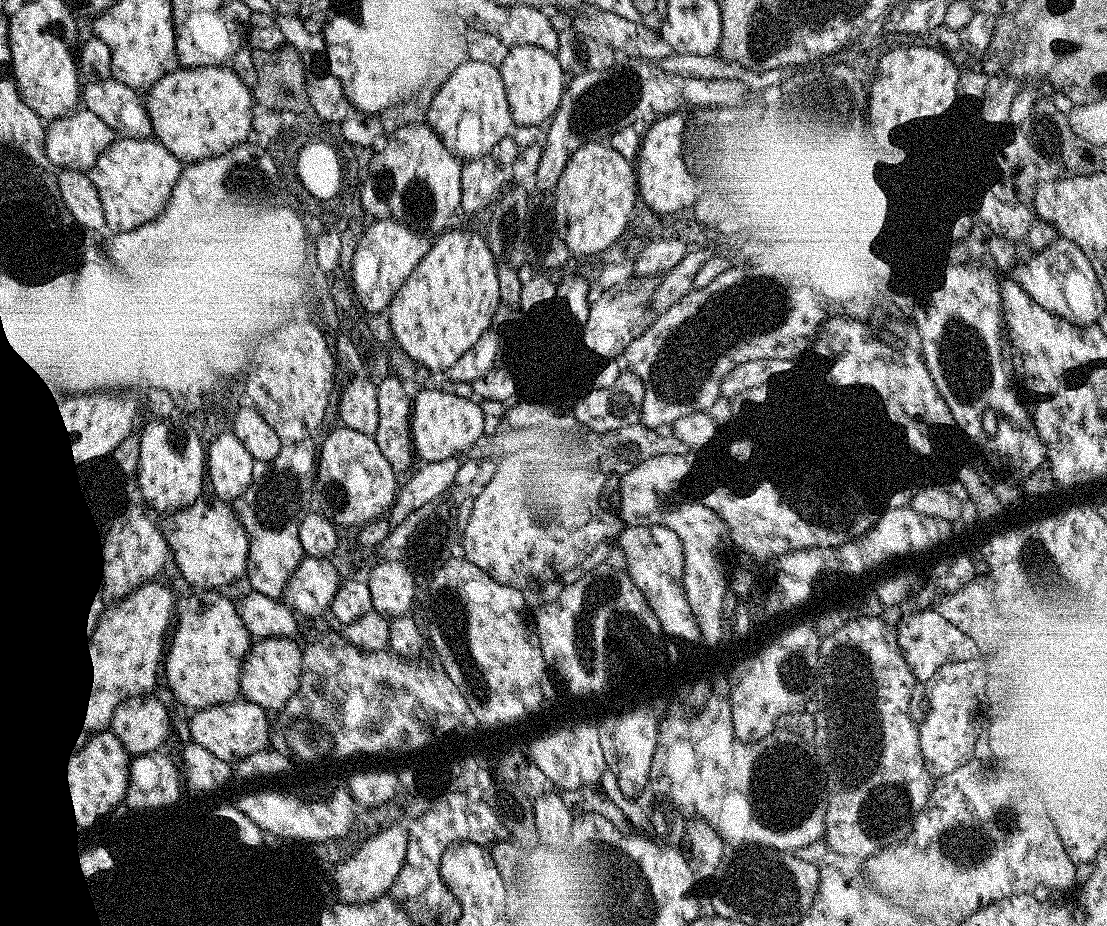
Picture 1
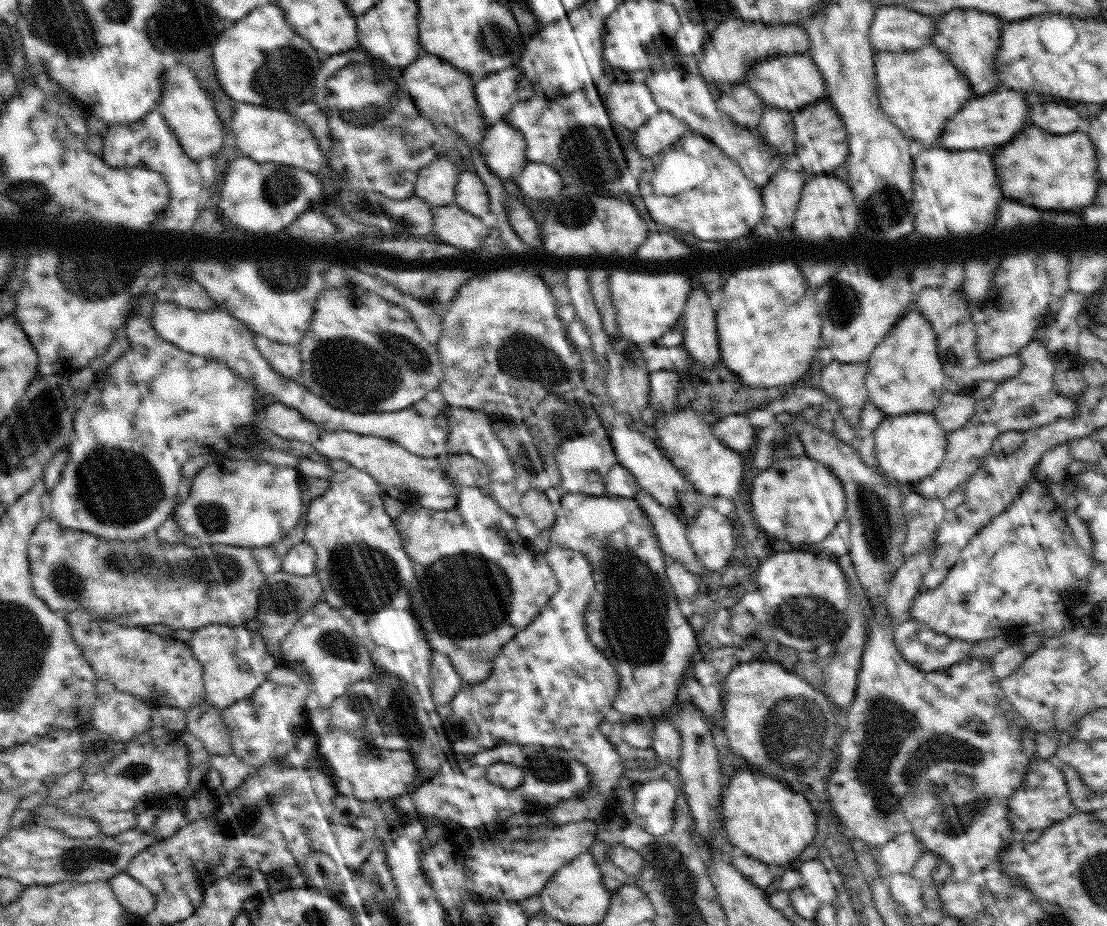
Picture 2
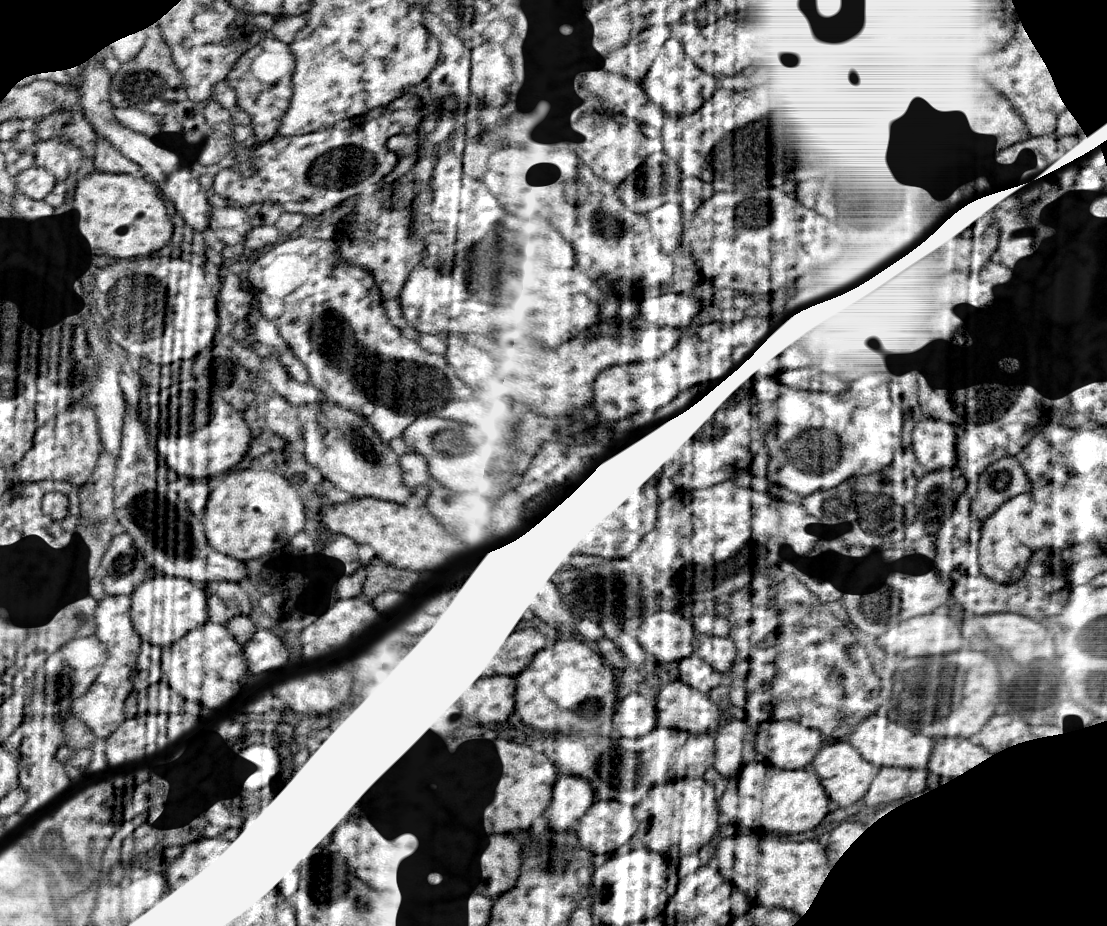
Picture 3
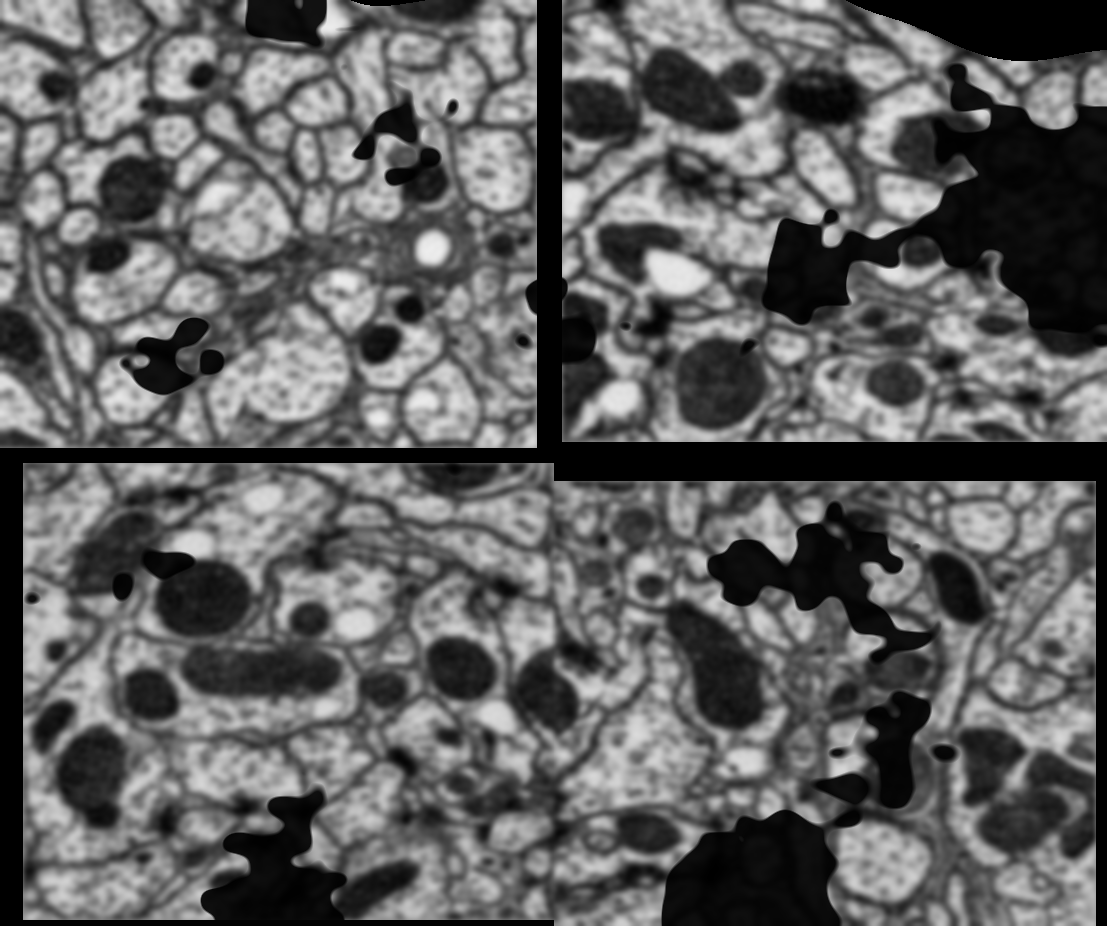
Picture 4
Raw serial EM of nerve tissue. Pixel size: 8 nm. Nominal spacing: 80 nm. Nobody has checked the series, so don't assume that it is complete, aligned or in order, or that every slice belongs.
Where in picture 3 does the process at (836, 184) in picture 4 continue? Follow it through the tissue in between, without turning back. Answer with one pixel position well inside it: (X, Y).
(1027, 642)

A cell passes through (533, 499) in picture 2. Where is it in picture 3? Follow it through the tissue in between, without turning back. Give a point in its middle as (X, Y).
(470, 364)

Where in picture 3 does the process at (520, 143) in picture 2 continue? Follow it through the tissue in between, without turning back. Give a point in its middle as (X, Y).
(679, 707)

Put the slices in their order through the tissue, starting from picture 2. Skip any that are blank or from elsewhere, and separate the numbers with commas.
2, 4, 1, 3

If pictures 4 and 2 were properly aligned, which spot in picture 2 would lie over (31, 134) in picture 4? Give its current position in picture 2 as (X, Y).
(477, 93)

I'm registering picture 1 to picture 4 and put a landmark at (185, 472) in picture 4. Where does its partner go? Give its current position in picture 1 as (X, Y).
(668, 853)

